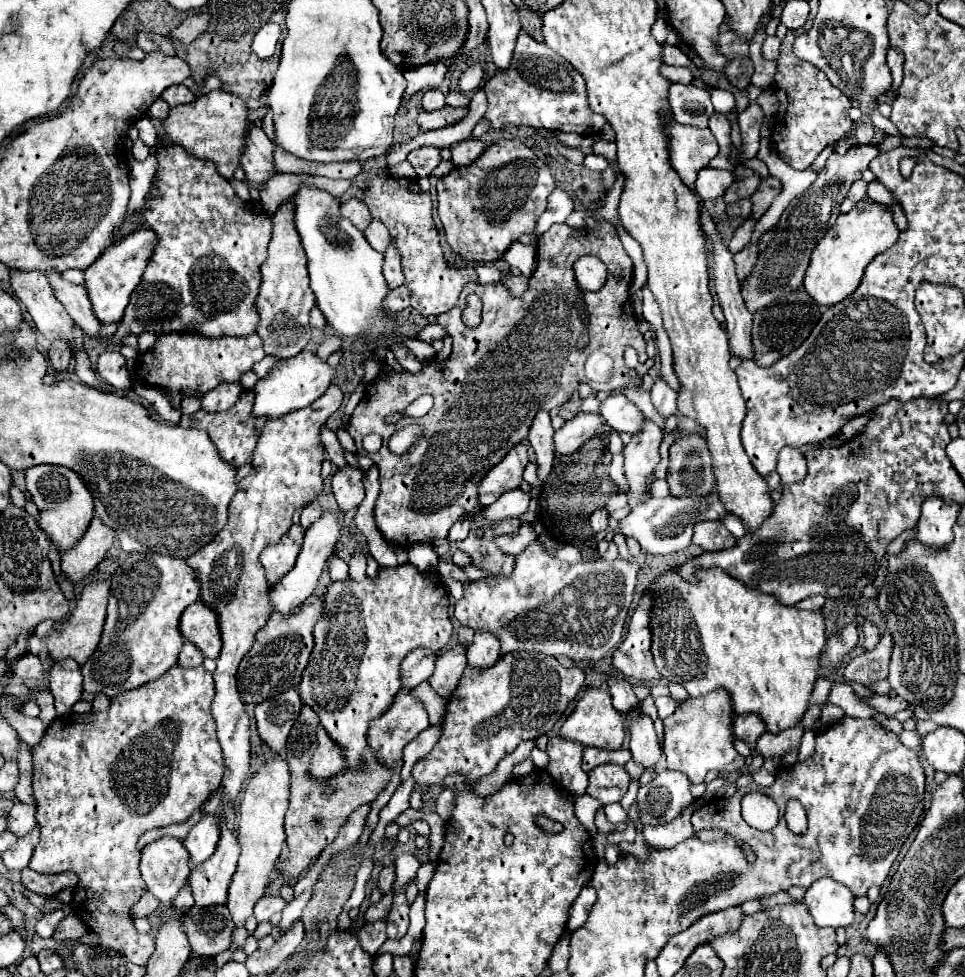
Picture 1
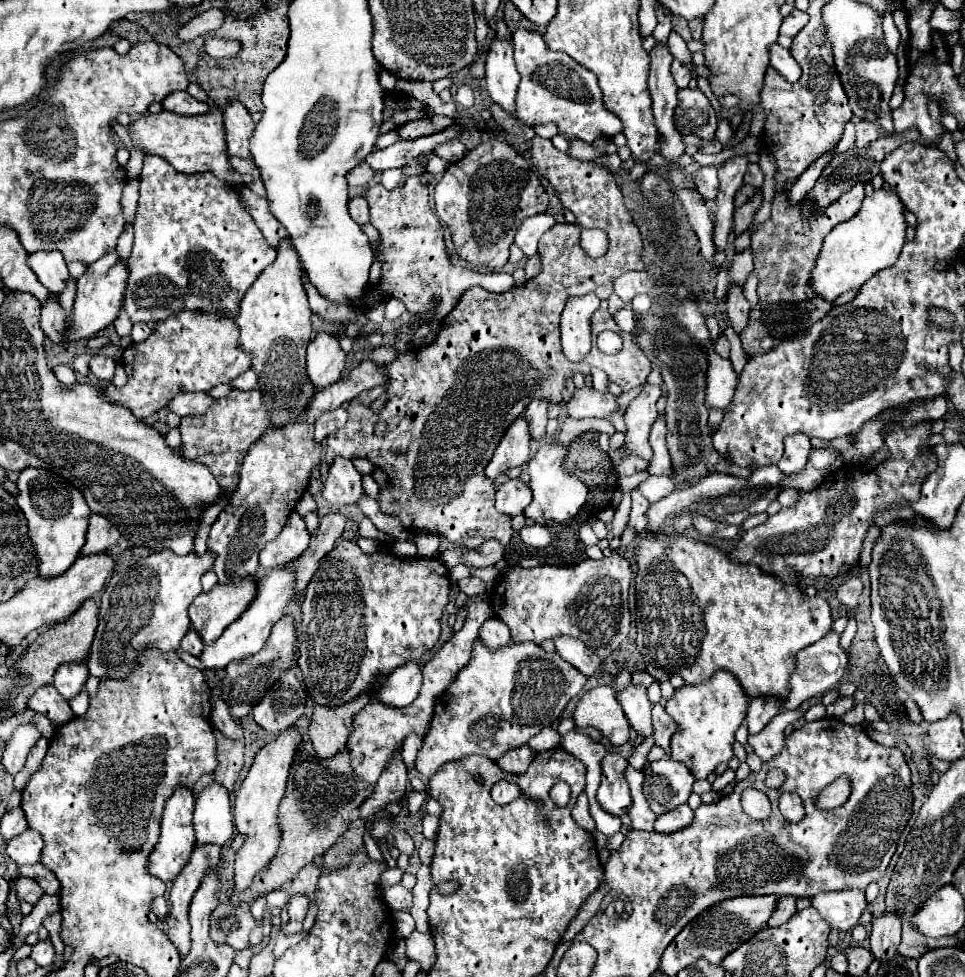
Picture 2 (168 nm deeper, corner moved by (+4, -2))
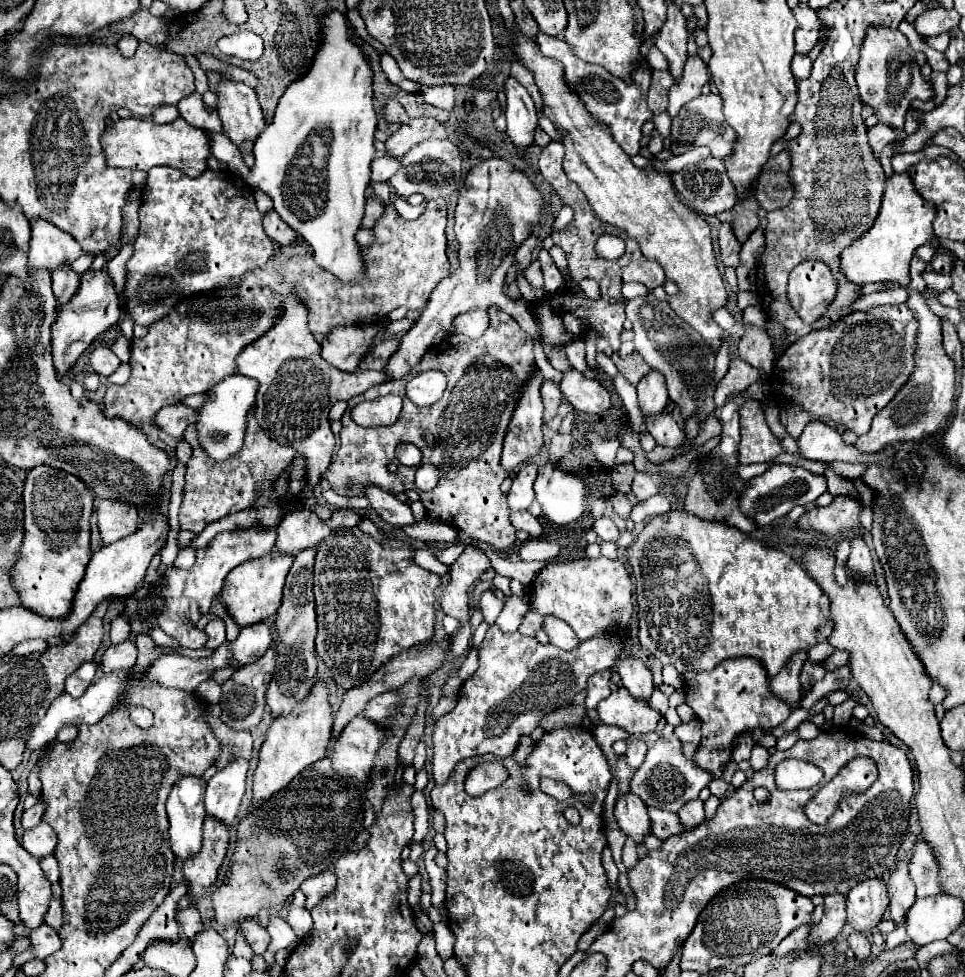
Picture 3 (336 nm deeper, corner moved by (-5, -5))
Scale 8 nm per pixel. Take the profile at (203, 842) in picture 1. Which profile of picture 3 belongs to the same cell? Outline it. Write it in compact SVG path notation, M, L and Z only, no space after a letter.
M237 759L229 763L225 769L219 769L215 777L207 783L205 793L205 811L209 817L231 827L235 823L241 797L245 793L245 777L247 777L247 761Z

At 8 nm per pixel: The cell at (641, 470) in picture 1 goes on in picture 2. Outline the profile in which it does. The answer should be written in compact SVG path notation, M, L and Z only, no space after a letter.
M644 384L642 392L628 404L624 420L626 420L626 446L630 454L638 454L646 460L652 458L652 448L648 442L650 428L658 416L656 402L662 396L660 386Z

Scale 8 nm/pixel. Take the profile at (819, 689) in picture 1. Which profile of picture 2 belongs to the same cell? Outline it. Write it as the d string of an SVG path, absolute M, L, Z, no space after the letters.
M798 708L796 712L794 710L782 710L770 724L768 728L764 728L760 734L752 734L748 736L748 744L752 746L752 750L766 762L770 758L774 758L782 746L784 746L784 728L788 724L792 724L794 720L798 720L802 716L802 708Z

